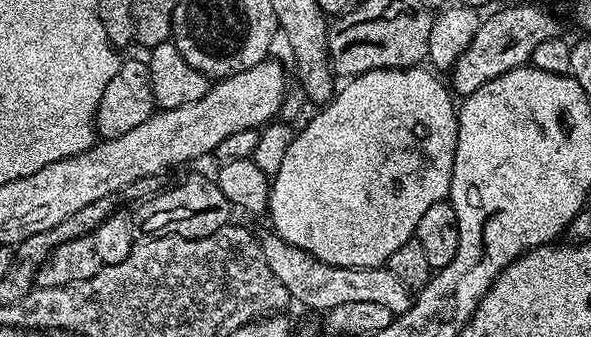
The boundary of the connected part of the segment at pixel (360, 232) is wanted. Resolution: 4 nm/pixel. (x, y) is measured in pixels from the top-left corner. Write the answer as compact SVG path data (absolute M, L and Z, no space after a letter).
M429 66L393 67L392 69L372 69L363 75L347 78L346 83L337 88L336 94L329 103L319 106L318 111L302 128L296 131L291 143L284 153L279 171L272 177L270 184L270 201L268 216L273 234L278 235L288 245L296 245L307 251L312 257L324 261L328 265L341 267L380 267L389 264L392 253L400 249L409 239L415 238L420 217L428 213L431 205L443 202L449 196L450 182L454 176L454 158L456 157L456 141L458 140L458 112L456 99L451 88L441 83Z

